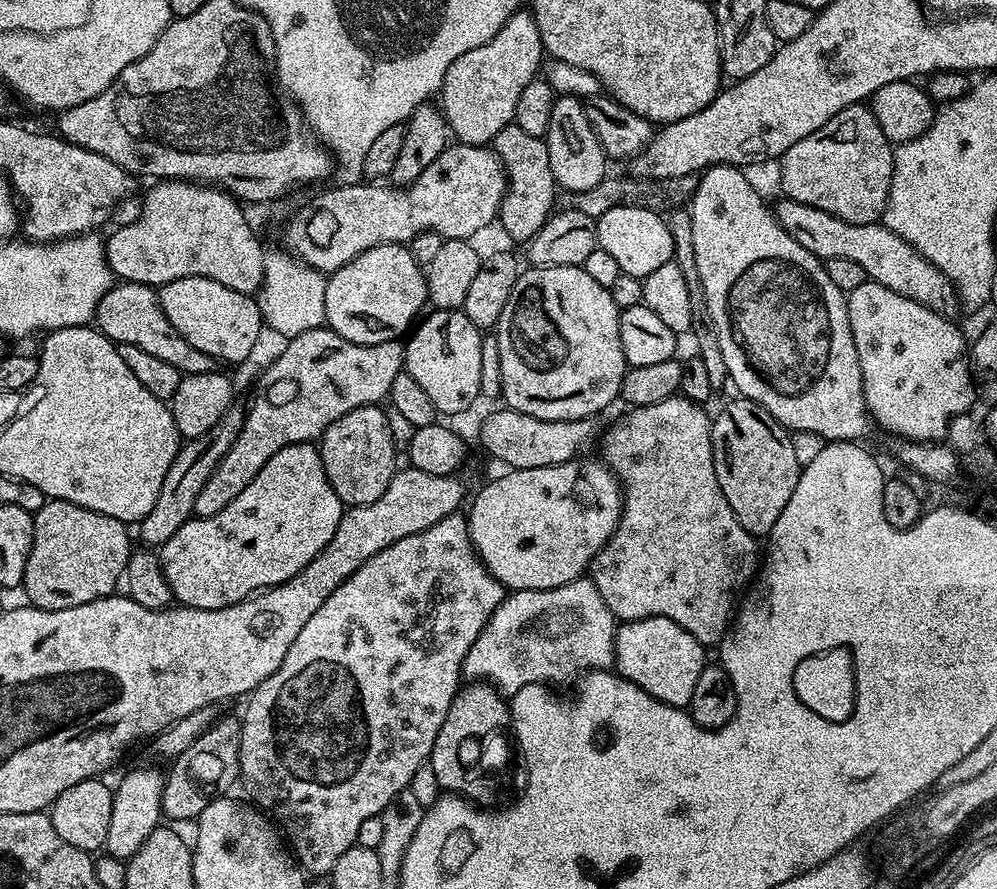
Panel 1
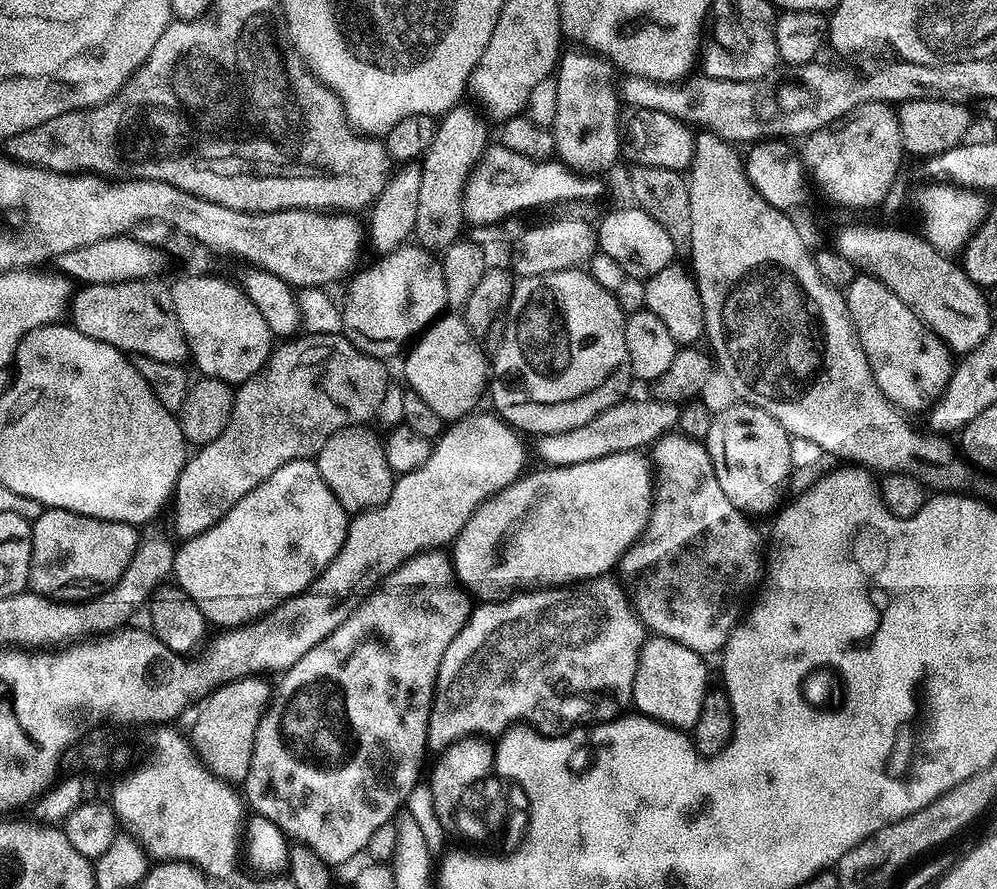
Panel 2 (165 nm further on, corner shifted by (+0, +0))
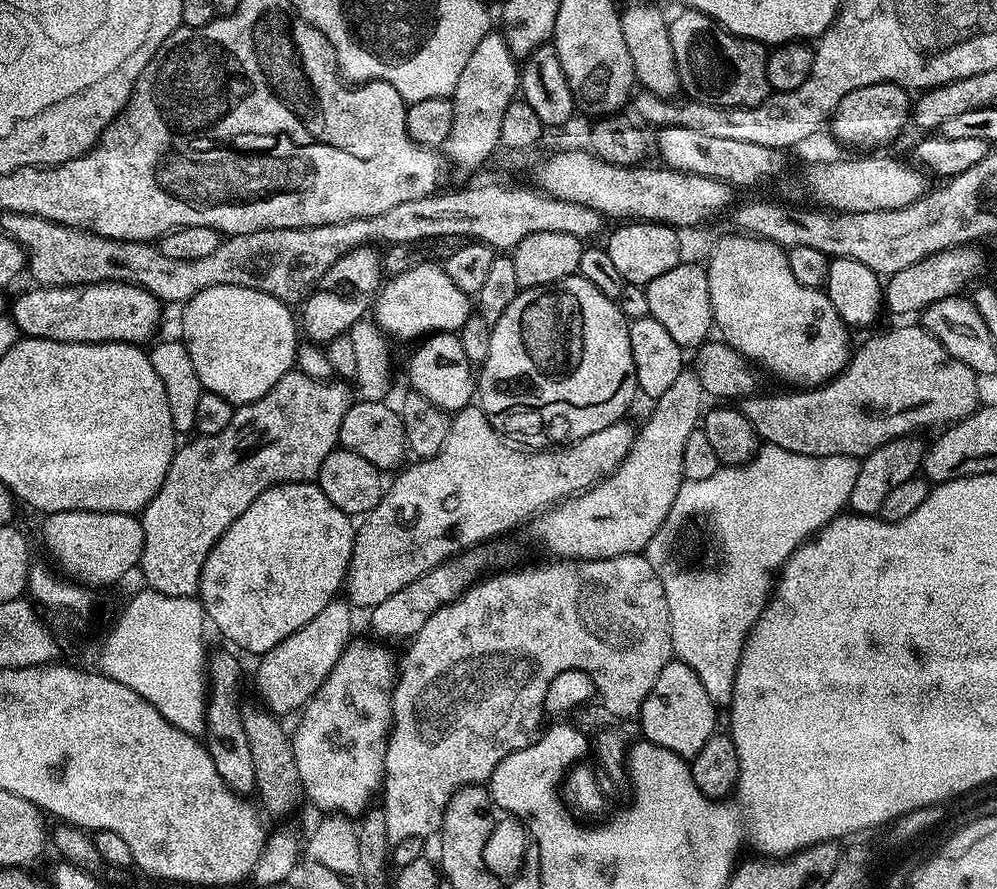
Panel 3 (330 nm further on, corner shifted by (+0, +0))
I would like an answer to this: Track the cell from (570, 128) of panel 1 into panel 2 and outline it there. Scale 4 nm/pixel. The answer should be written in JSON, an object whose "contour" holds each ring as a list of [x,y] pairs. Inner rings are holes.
{"contour":[[[565,51],[560,57],[559,65],[554,73],[558,86],[558,111],[554,114],[551,130],[556,143],[555,155],[569,168],[574,168],[582,174],[604,174],[616,160],[616,155],[622,152],[622,100],[618,95],[617,69],[611,60],[591,51]]]}

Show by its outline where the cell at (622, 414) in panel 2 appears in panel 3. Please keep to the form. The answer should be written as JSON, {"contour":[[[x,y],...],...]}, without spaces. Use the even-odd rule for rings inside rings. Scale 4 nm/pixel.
{"contour":[[[908,324],[905,328],[892,328],[889,332],[884,332],[881,336],[872,336],[860,349],[851,353],[848,365],[844,370],[828,381],[827,384],[809,387],[807,390],[784,390],[788,392],[776,392],[773,396],[756,396],[757,394],[749,394],[739,401],[738,410],[746,418],[746,422],[750,422],[750,426],[754,426],[757,437],[764,444],[773,444],[774,446],[782,446],[782,450],[790,450],[794,454],[806,454],[807,456],[854,456],[863,458],[869,456],[874,450],[878,450],[880,446],[886,442],[890,442],[899,436],[911,436],[919,433],[919,428],[928,428],[931,424],[947,425],[949,422],[955,422],[969,416],[975,412],[978,407],[976,399],[980,396],[980,388],[976,385],[978,374],[974,370],[970,370],[968,364],[964,364],[958,358],[954,358],[940,343],[937,342],[930,333],[922,326],[916,328],[912,324]]]}

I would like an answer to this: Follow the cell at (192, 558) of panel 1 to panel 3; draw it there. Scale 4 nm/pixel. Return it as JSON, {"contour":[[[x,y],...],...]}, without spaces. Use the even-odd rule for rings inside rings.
{"contour":[[[319,483],[276,484],[258,494],[250,506],[226,529],[222,538],[208,552],[200,571],[198,599],[205,617],[244,652],[263,654],[282,638],[290,638],[294,630],[302,630],[310,618],[322,614],[326,605],[337,599],[336,591],[343,589],[348,575],[348,563],[356,537],[353,517],[347,516],[326,494]]]}

